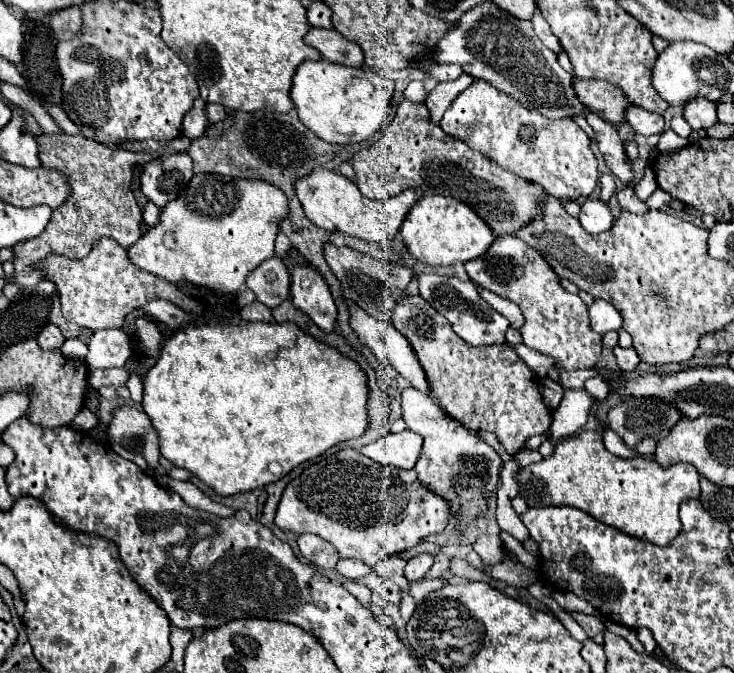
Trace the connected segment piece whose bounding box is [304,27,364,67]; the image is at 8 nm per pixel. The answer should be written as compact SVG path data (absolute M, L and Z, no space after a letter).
M310 29L304 41L310 47L316 47L324 59L332 63L340 63L346 67L364 67L364 55L362 49L342 37L336 29Z

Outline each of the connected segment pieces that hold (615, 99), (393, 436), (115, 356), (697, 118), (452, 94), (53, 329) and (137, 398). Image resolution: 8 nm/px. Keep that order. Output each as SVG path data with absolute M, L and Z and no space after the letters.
M574 77L572 83L580 103L584 103L586 111L596 113L608 123L622 123L624 121L624 107L630 105L620 91L616 91L616 85L608 81L596 81L596 79L580 79Z
M404 429L402 433L386 433L378 441L362 447L362 453L382 465L412 469L422 447L420 435Z
M122 329L96 331L88 343L90 351L86 355L88 369L110 369L124 367L126 359L132 355L130 337Z
M690 99L684 105L682 115L690 123L690 127L696 129L696 131L708 129L718 121L716 119L716 103L708 101L708 99Z
M462 73L462 75L460 75L458 79L454 79L454 81L438 83L436 89L432 89L430 95L428 95L428 99L426 99L426 107L428 107L428 111L430 111L430 119L432 119L434 123L440 123L440 119L442 119L444 111L448 109L448 105L450 105L462 91L466 91L474 81L476 81L476 79L474 79L472 75Z
M46 325L46 327L42 329L42 333L38 335L40 347L42 347L42 349L48 349L48 351L60 349L64 341L66 341L66 339L64 339L62 331L60 331L56 325Z
M132 373L132 375L128 377L128 381L126 381L126 387L128 387L130 397L134 399L136 407L140 409L140 401L142 401L142 379L140 379L136 373Z

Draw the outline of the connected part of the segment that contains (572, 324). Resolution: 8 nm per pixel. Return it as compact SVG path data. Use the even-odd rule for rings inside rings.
M504 235L478 259L464 263L468 277L480 287L514 301L522 315L524 325L520 335L524 345L538 353L556 359L558 371L576 371L596 367L602 353L602 337L588 327L588 307L578 295L570 295L560 287L558 275L548 267L546 259L514 235Z

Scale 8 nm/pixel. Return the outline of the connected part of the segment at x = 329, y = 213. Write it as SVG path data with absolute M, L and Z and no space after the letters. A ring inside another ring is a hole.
M320 169L302 179L296 179L294 189L304 207L306 217L316 227L326 229L330 233L338 231L344 235L352 235L352 237L358 237L364 241L394 239L400 233L400 225L404 223L410 207L418 199L418 193L414 189L406 189L392 199L374 201L374 199L364 197L354 181L350 181L348 177L344 177L340 173L328 171L328 169Z

